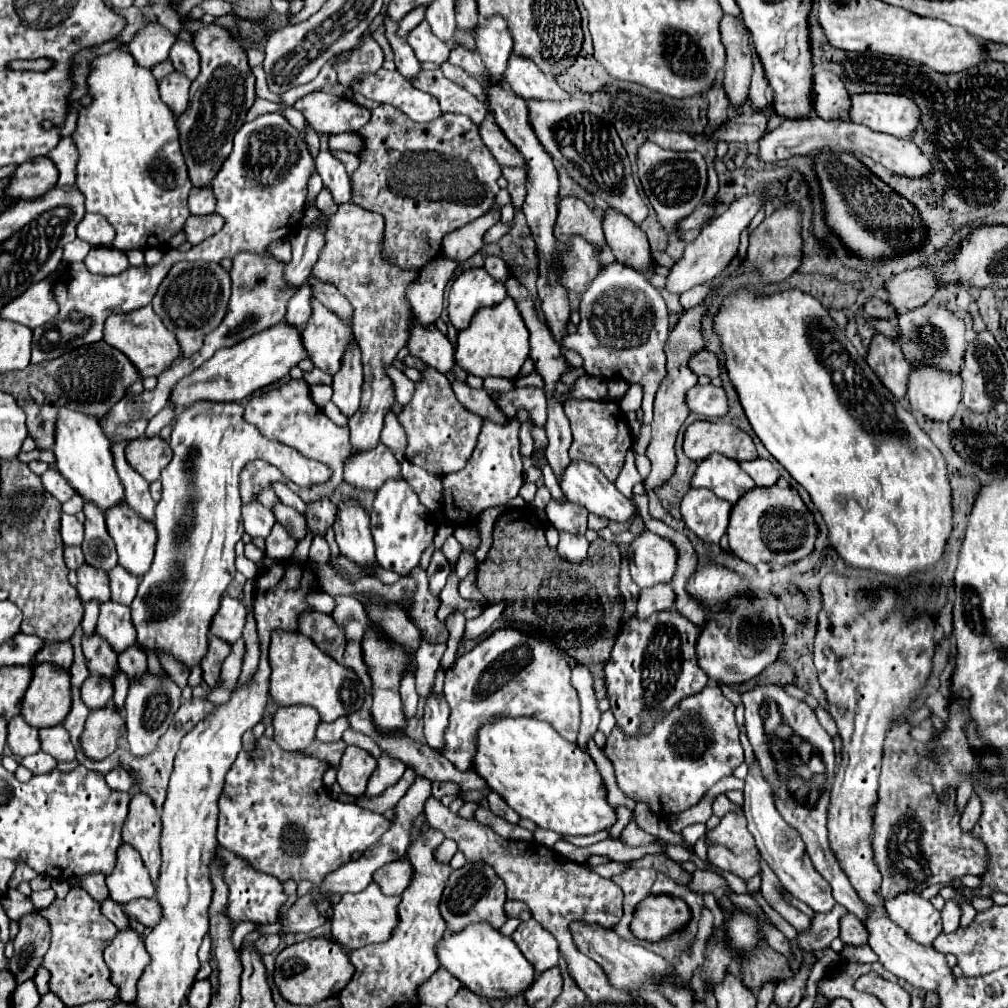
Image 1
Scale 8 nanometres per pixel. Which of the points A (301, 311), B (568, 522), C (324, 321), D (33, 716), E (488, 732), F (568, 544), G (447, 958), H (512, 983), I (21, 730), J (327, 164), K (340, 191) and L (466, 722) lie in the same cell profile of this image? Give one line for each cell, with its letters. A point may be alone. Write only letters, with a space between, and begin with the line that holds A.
A
B
C
D
E
F
G H
I
J K
L

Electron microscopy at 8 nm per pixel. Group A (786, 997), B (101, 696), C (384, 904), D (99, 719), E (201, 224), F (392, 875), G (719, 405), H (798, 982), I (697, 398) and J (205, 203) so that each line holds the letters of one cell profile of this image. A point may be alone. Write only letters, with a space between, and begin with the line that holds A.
A H
B
C
D
E
F
G I
J

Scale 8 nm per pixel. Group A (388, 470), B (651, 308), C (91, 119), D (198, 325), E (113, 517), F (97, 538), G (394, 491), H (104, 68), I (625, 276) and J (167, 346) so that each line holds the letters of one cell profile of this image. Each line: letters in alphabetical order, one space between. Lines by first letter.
A
B I
C H
D
E
F
G
J

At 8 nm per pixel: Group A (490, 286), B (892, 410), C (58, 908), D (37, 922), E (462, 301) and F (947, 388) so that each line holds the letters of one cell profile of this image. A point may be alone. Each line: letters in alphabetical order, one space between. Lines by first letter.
A E
B
C
D
F

